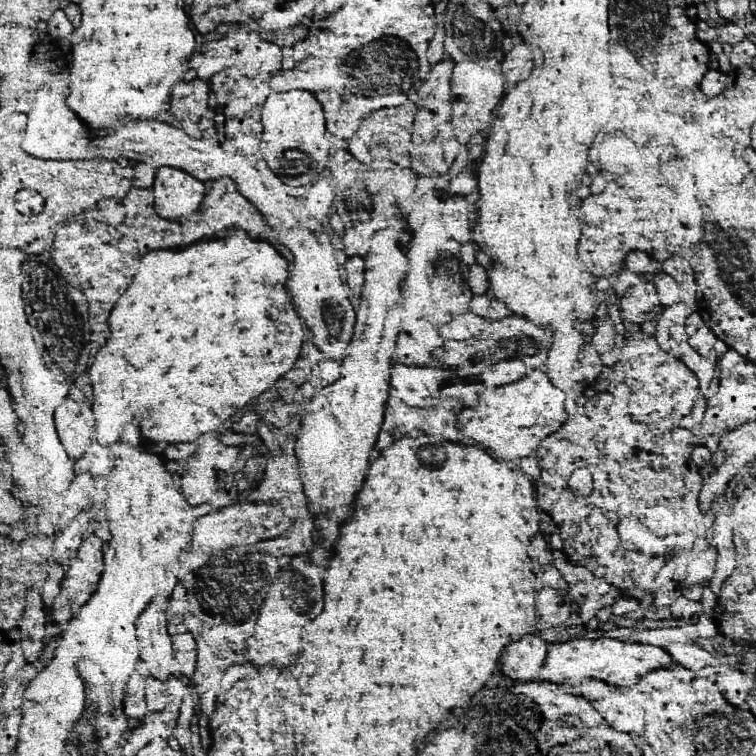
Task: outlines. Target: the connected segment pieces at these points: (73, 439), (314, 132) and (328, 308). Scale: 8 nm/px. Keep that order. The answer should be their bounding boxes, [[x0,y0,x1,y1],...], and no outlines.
[[55,399,93,459],[261,91,331,187],[279,227,355,361]]

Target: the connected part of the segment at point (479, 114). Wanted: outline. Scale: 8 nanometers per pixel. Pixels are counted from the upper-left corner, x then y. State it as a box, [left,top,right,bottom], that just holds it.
[451,61,505,145]

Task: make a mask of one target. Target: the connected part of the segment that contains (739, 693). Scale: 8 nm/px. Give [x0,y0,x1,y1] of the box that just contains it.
[715,669,751,707]

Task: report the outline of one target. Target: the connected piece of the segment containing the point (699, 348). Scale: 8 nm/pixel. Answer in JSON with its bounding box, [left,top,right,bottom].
[689,325,717,357]

